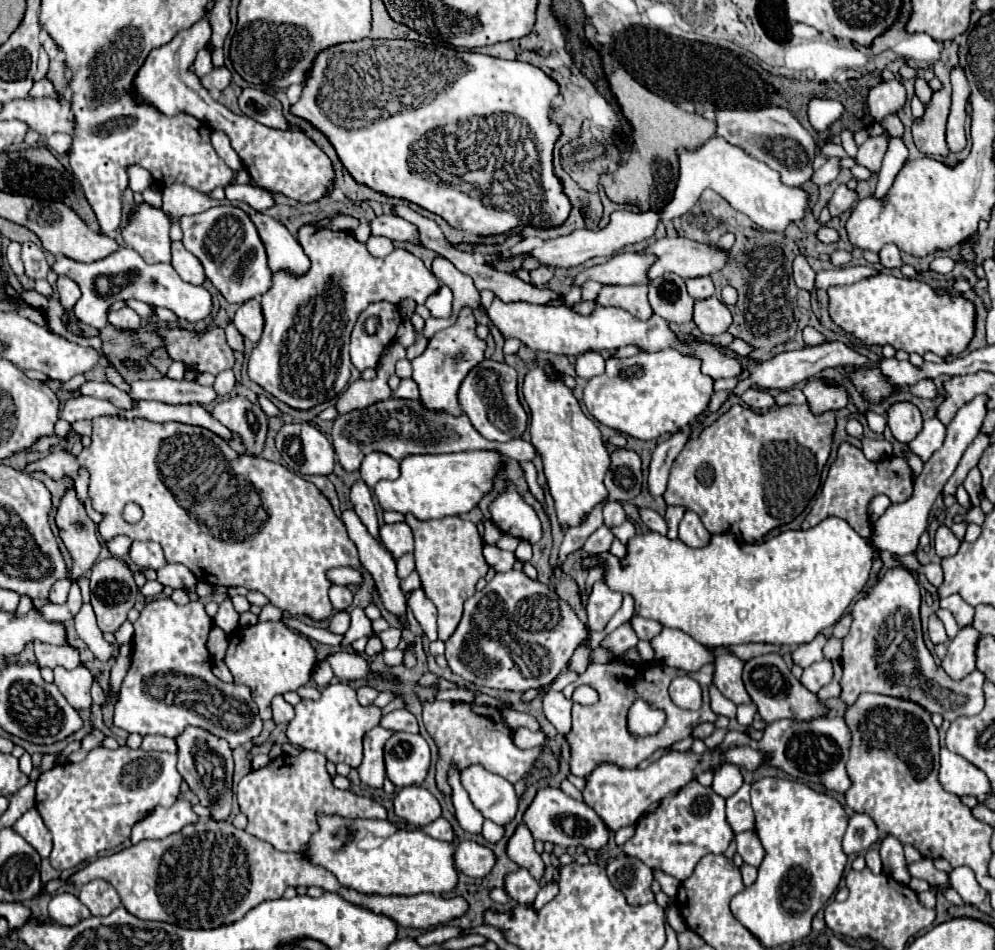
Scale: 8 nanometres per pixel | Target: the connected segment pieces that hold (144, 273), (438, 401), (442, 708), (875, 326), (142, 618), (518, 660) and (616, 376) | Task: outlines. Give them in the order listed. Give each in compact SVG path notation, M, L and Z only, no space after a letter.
M120 248L114 254L110 254L108 258L102 258L98 262L90 262L90 264L76 262L76 260L70 260L62 254L58 254L54 272L70 276L72 280L78 282L78 286L82 290L82 298L76 302L74 312L84 324L94 326L94 328L104 328L108 306L116 300L126 300L126 298L136 298L150 306L164 306L164 308L172 310L178 318L184 318L188 322L202 320L204 316L208 316L208 312L212 308L210 294L202 286L186 284L178 276L178 272L172 268L172 264L146 264L142 260L142 256L132 248Z
M462 308L456 324L446 328L446 330L436 332L428 340L426 350L412 360L412 368L414 368L412 378L418 382L420 400L426 408L446 410L446 412L456 414L456 416L462 412L462 408L458 404L458 398L456 398L456 392L458 392L462 380L466 378L466 374L476 364L480 364L484 360L484 350L486 350L486 342L480 340L474 330L476 330L476 320L474 320L472 310Z
M426 702L424 704L424 726L434 738L440 760L436 764L436 784L442 794L450 794L450 786L446 782L446 770L450 762L456 762L460 770L470 764L482 764L486 770L498 774L512 784L524 778L524 774L536 762L540 748L520 750L514 746L510 738L510 728L504 724L498 708L480 706L480 704L464 704L464 702Z
M874 274L850 286L828 288L828 296L830 296L830 304L828 304L830 318L840 328L854 334L868 346L890 344L896 350L904 350L908 354L916 352L922 356L926 352L934 352L942 358L948 358L948 356L958 356L960 352L964 352L970 340L974 338L974 324L976 324L974 302L966 300L964 296L952 296L952 294L938 296L928 284L914 280L914 278L896 278L892 274Z
M170 598L150 600L134 622L132 664L114 704L114 726L140 736L162 734L176 738L192 724L228 740L230 748L256 738L262 730L262 720L250 690L224 684L212 674L206 650L210 630L212 618L198 600L184 606L174 604Z
M508 570L498 572L484 590L466 600L462 620L446 640L446 660L450 670L466 682L524 692L550 684L586 638L586 624L556 590L530 580L522 570Z
M674 348L640 352L630 358L608 358L606 372L590 378L584 388L586 410L600 424L640 440L674 434L706 412L706 404L714 394L714 380L702 374L700 366L702 360Z

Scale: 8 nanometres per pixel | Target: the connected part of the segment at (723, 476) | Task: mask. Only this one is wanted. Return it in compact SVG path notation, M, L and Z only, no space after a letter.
M734 404L716 422L706 426L698 438L686 442L686 448L674 460L664 500L670 506L686 506L696 512L710 534L724 532L734 524L740 528L746 542L756 542L772 528L788 524L802 514L812 496L818 492L822 468L832 452L834 430L834 412L814 414L810 404L774 406L764 414L758 414L742 404Z

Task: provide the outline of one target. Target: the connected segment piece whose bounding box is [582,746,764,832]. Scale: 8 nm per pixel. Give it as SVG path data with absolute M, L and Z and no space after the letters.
M732 748L728 754L720 756L714 750L706 750L704 754L686 754L686 752L670 752L662 756L660 760L652 762L648 768L622 768L618 764L598 764L590 776L586 776L586 786L582 790L584 802L602 816L602 822L610 832L616 832L624 826L632 826L638 822L638 818L656 802L666 798L668 794L680 790L686 782L690 782L694 776L698 776L702 770L710 766L720 766L720 762L730 762L736 766L746 766L754 770L760 762L764 762L764 754L752 748Z

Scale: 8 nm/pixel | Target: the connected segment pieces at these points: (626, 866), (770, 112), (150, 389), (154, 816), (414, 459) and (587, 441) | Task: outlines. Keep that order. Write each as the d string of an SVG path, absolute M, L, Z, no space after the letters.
M624 856L624 858L614 858L606 866L608 878L614 888L618 888L628 904L648 904L654 902L654 894L650 890L652 884L652 870L642 864L638 858Z
M766 106L758 110L718 110L714 136L722 136L728 144L738 144L748 156L774 168L786 186L802 186L814 172L812 160L816 156L816 142L786 108Z
M138 380L132 382L132 398L136 400L156 400L164 404L210 404L218 398L212 386L202 386L198 382L184 380Z
M178 800L170 808L154 808L154 812L148 812L138 824L134 824L130 832L132 844L138 844L140 840L152 840L152 838L166 838L174 832L180 832L186 824L196 822L196 814L188 800Z
M494 450L406 456L400 462L400 478L380 480L374 486L374 494L378 496L380 506L384 510L398 510L402 514L410 512L418 520L458 516L474 510L478 502L488 492L492 492L496 474L504 466L506 466L506 458Z
M540 366L530 368L530 372L524 378L522 392L532 414L530 422L532 444L542 456L544 474L550 494L556 502L558 520L564 526L576 526L580 524L582 516L588 514L608 494L604 486L604 474L608 470L610 456L604 448L600 430L582 412L572 390L564 386L562 380L546 376L546 370Z

